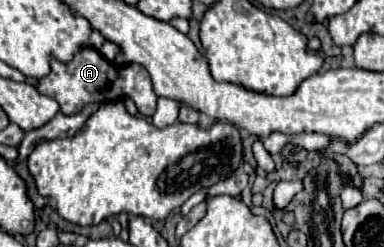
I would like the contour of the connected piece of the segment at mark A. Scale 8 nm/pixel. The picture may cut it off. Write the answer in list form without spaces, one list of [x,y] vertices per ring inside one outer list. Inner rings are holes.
[[[83,47],[67,63],[51,61],[51,73],[41,77],[35,87],[41,95],[53,97],[59,103],[63,115],[75,115],[85,105],[91,105],[91,103],[95,103],[95,105],[113,103],[113,101],[121,101],[125,97],[133,99],[133,103],[137,105],[137,109],[143,115],[153,115],[155,105],[157,105],[157,95],[153,91],[151,77],[147,75],[147,71],[143,67],[139,67],[137,63],[129,63],[127,67],[115,67],[115,63],[107,61],[93,47]]]

